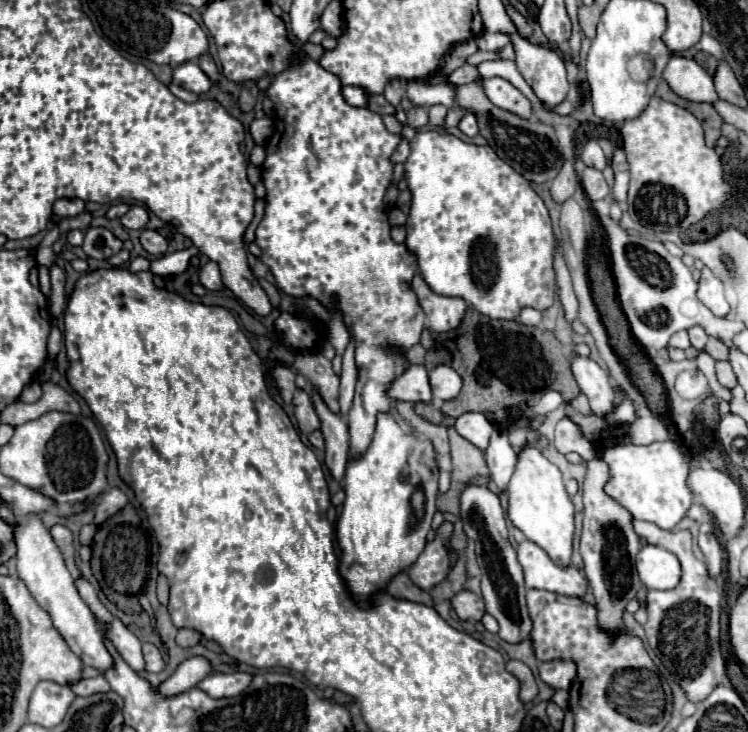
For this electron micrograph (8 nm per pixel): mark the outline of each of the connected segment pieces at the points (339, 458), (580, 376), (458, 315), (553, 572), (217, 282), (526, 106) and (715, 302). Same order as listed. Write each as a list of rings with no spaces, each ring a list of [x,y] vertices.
[[[312,388],[312,404],[316,408],[316,414],[322,422],[322,434],[326,440],[326,466],[330,470],[330,474],[334,476],[334,480],[342,480],[344,478],[344,470],[348,464],[348,426],[346,422],[340,418],[340,414],[334,414],[326,402],[322,400],[322,396],[318,394],[316,388]]]
[[[574,352],[568,354],[574,378],[582,392],[586,392],[590,400],[590,410],[598,416],[604,416],[612,410],[614,404],[614,388],[606,370],[592,358],[582,358]]]
[[[420,274],[412,278],[412,290],[418,296],[418,304],[434,332],[448,332],[460,324],[466,310],[466,302],[462,298],[448,298],[432,292]]]
[[[524,540],[518,546],[518,562],[524,570],[528,588],[540,588],[564,596],[584,596],[590,590],[588,578],[578,566],[558,566],[540,546],[530,540]]]
[[[208,262],[208,264],[200,270],[198,278],[200,278],[200,284],[202,284],[206,290],[216,292],[216,290],[222,290],[222,288],[224,288],[222,278],[220,278],[220,268],[218,268],[216,262]]]
[[[488,78],[488,80],[484,80],[484,92],[494,106],[508,110],[508,112],[512,112],[520,118],[526,118],[526,120],[532,118],[530,100],[520,90],[516,90],[508,80]]]
[[[702,268],[702,278],[698,282],[698,300],[712,310],[714,316],[726,316],[730,312],[730,306],[726,302],[726,296],[724,296],[724,284],[722,280],[718,280],[710,268]]]

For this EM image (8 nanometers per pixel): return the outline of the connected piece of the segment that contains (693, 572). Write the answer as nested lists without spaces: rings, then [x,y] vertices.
[[[632,520],[634,532],[648,544],[662,546],[678,556],[682,564],[680,584],[672,590],[648,590],[648,622],[644,626],[648,644],[662,660],[662,664],[674,674],[678,684],[686,690],[688,700],[704,700],[716,686],[724,684],[726,662],[720,654],[720,600],[722,600],[722,576],[714,578],[708,566],[692,552],[690,530],[662,530],[656,524],[644,520]]]

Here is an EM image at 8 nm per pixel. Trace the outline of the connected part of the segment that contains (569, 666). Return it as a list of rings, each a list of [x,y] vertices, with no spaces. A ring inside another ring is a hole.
[[[552,660],[552,662],[542,662],[538,666],[540,680],[546,682],[552,690],[568,690],[574,680],[574,674],[576,674],[574,662]]]

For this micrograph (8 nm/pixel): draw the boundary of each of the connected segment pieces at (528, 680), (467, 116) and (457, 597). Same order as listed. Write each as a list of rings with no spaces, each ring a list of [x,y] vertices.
[[[508,660],[506,670],[512,676],[516,676],[518,682],[520,682],[520,700],[522,702],[532,702],[538,694],[538,686],[536,686],[532,670],[524,662],[518,662],[518,660]]]
[[[464,112],[458,128],[466,134],[466,136],[476,136],[478,134],[478,124],[476,124],[476,116],[470,112]]]
[[[460,590],[458,594],[454,594],[450,604],[452,604],[452,608],[460,620],[478,622],[484,614],[484,600],[470,590]]]

